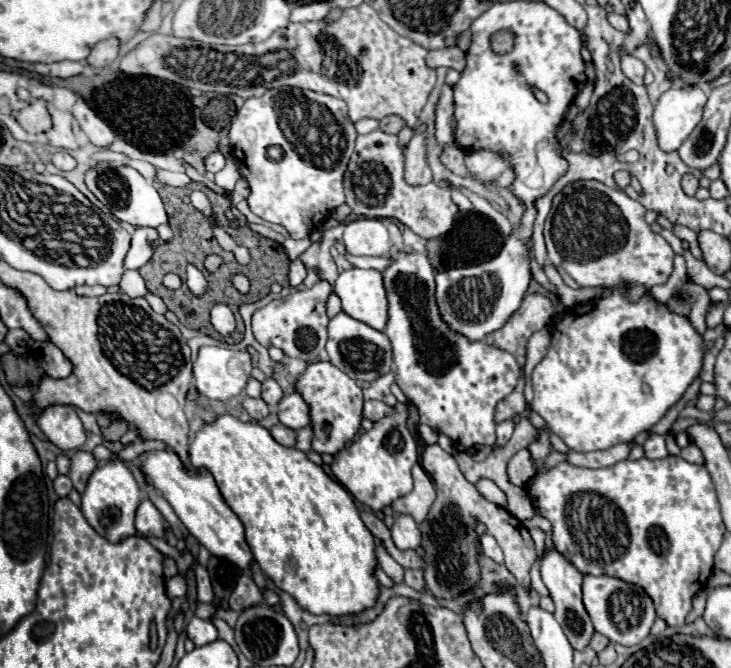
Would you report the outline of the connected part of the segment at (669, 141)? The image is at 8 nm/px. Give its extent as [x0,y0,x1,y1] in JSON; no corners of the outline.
[654,86,706,152]

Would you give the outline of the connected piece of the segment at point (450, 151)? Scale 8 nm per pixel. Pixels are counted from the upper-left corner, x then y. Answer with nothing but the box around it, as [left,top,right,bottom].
[440,144,470,176]

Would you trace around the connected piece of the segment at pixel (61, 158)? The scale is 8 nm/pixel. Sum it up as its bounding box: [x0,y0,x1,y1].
[52,152,76,170]

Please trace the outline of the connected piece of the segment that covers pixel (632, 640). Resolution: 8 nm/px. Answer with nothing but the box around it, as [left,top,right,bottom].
[582,576,656,646]

